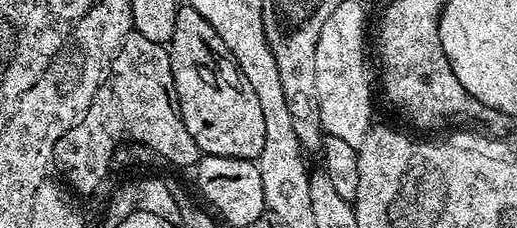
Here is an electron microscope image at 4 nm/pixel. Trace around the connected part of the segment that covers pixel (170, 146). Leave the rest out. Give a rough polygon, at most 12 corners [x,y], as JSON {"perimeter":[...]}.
{"perimeter":[[118,49],[53,169],[94,194],[123,143],[174,166],[200,157],[178,113],[169,49]]}

